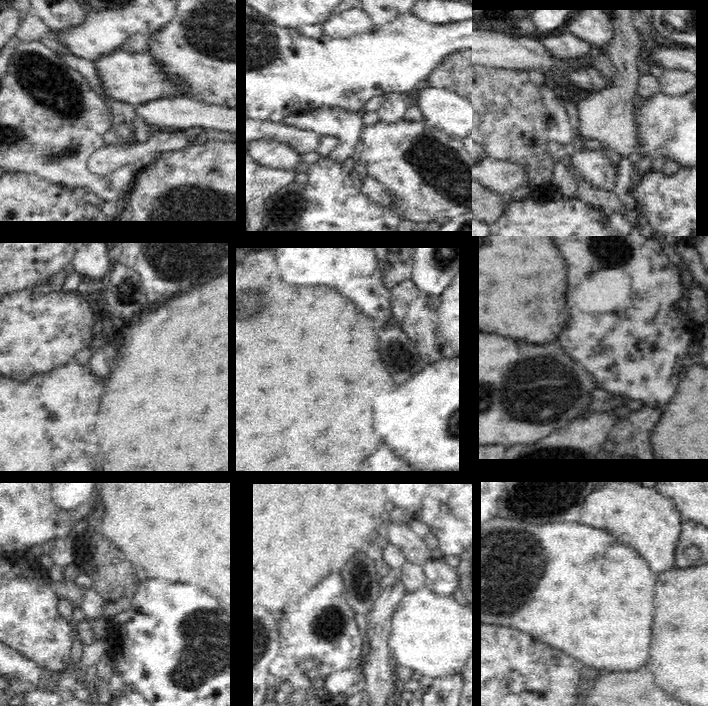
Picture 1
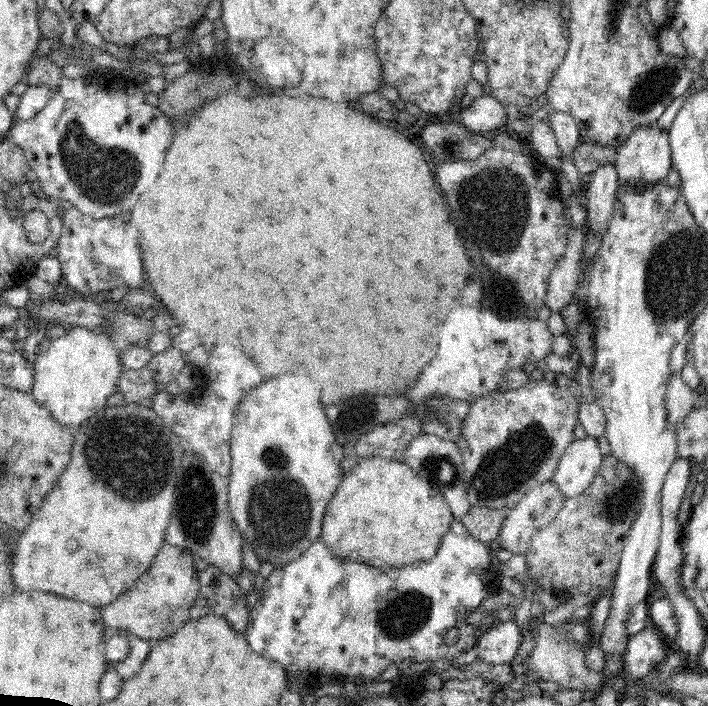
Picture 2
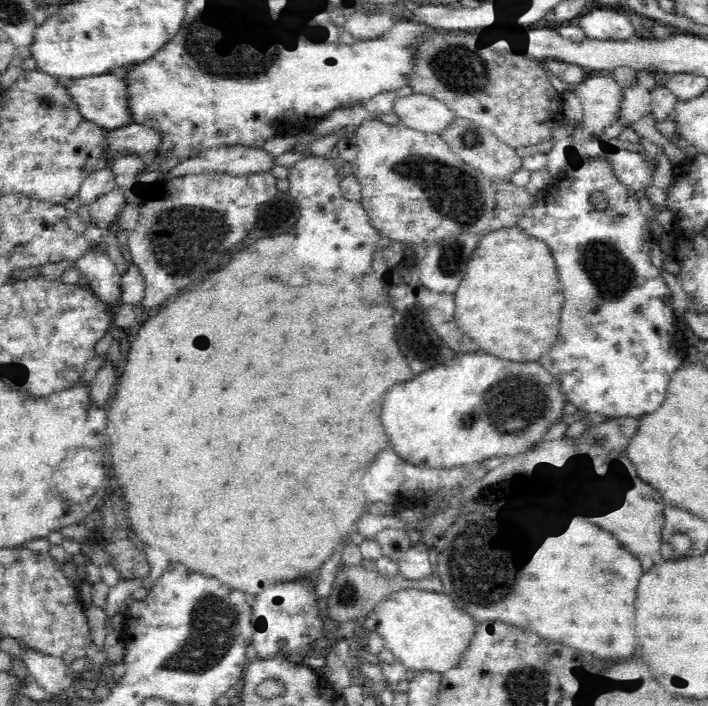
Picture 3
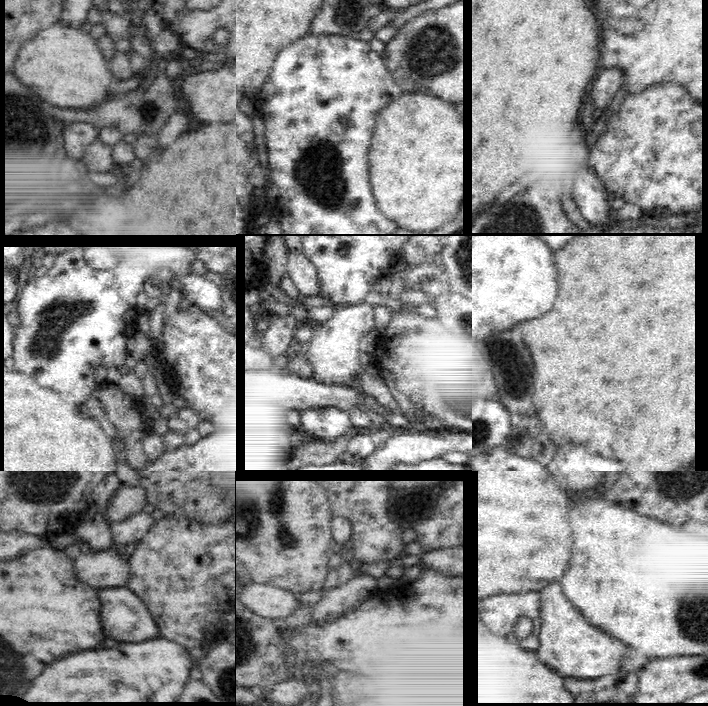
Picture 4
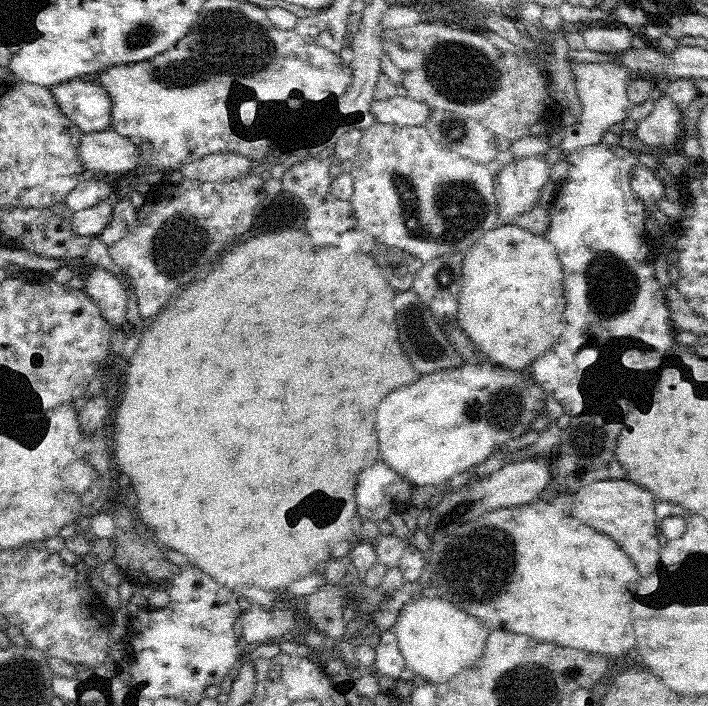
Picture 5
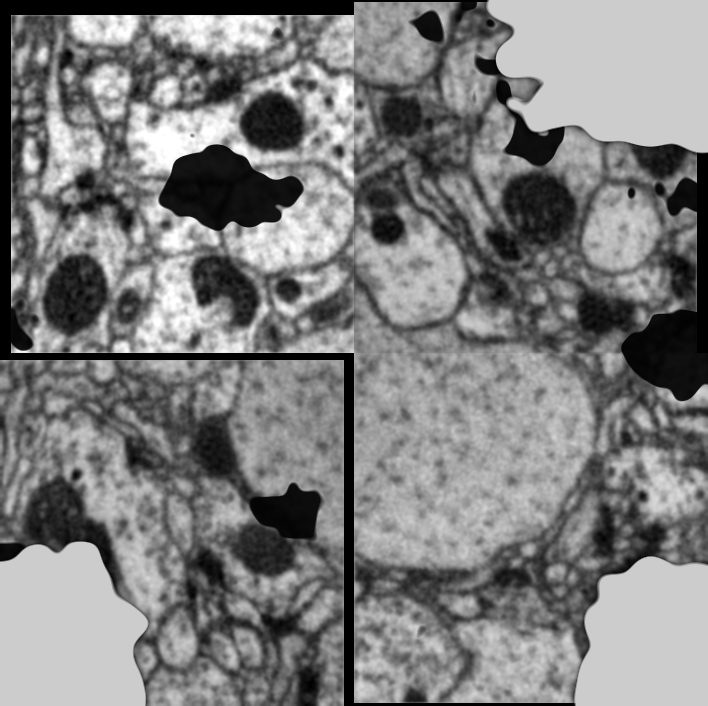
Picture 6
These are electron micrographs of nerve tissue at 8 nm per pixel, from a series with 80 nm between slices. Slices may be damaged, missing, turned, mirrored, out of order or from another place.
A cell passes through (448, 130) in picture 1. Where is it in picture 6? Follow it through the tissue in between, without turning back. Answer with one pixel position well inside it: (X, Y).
(103, 367)

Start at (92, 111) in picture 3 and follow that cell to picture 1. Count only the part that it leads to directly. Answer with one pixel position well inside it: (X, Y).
(136, 76)

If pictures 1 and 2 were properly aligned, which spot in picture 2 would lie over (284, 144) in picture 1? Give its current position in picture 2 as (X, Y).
(568, 306)

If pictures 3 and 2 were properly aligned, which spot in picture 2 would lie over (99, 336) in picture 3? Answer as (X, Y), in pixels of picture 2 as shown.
(410, 104)

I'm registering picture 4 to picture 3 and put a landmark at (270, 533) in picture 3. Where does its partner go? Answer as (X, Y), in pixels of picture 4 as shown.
(218, 179)

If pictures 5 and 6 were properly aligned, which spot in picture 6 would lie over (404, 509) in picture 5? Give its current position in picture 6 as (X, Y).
(491, 286)

